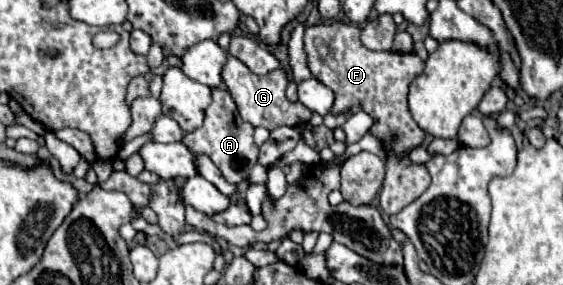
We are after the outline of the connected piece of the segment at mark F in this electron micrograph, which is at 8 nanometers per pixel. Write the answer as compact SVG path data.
M344 22L306 28L304 52L312 76L336 94L330 110L332 116L340 116L354 106L360 106L374 118L370 134L376 136L386 150L386 178L380 190L380 206L386 214L398 214L404 206L420 198L432 182L426 166L408 158L410 150L418 148L426 136L426 132L412 120L406 104L408 84L424 70L424 60L414 52L372 52L360 44L360 28Z

